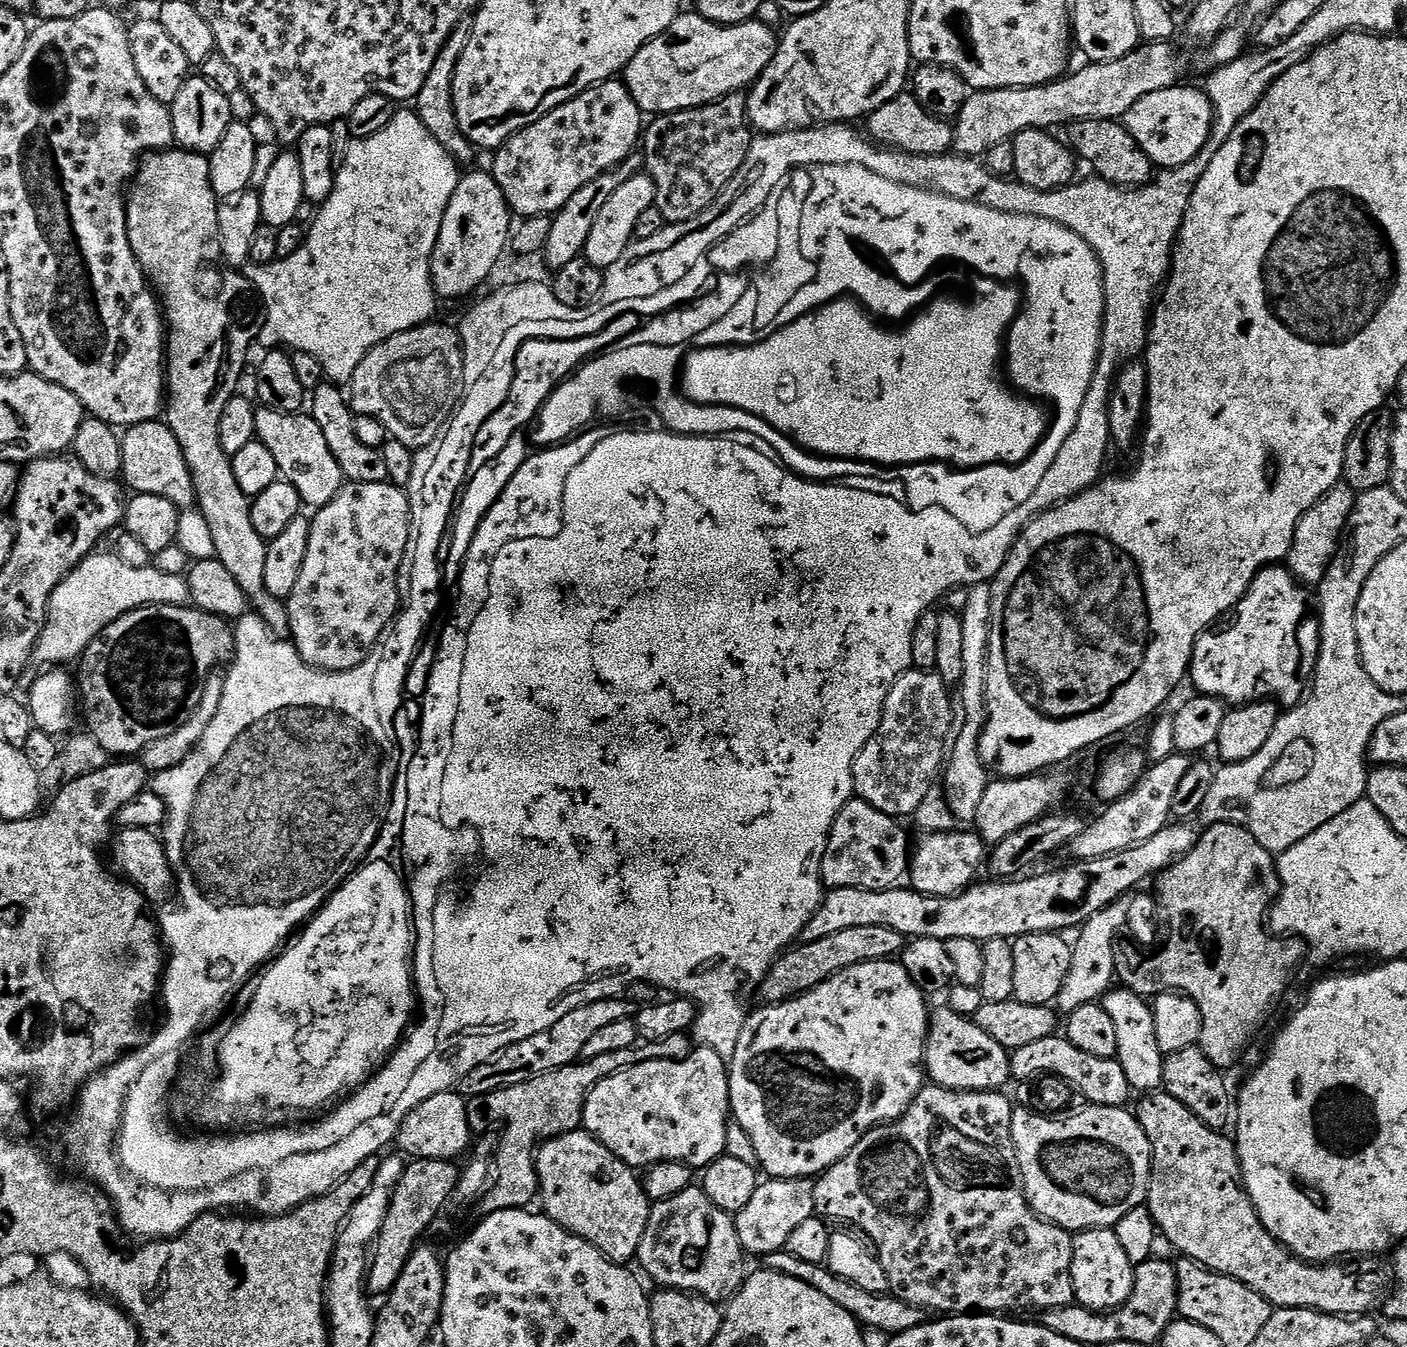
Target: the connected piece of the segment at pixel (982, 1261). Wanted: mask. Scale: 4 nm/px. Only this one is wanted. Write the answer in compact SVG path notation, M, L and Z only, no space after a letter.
M929 1083L921 1088L914 1102L910 1102L910 1106L898 1119L871 1128L860 1139L858 1146L850 1150L850 1154L846 1154L841 1160L834 1162L834 1166L815 1177L816 1215L829 1222L849 1220L850 1223L857 1224L852 1226L867 1237L877 1258L882 1262L882 1270L886 1270L891 1295L897 1296L902 1302L923 1308L929 1313L936 1312L932 1314L1020 1314L1023 1308L1065 1308L1076 1299L1070 1274L1073 1233L1048 1223L1028 1204L1028 1195L1024 1193L1024 1179L1018 1166L1018 1154L1012 1137L1014 1104L1011 1099L1008 1101L1004 1094L1000 1090L959 1092L954 1088L943 1088L940 1084Z

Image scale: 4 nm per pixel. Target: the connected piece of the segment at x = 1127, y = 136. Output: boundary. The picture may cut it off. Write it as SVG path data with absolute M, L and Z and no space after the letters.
M1079 120L1067 125L1066 143L1081 161L1093 168L1101 180L1118 188L1143 188L1154 176L1152 159L1134 142L1134 134L1120 120Z

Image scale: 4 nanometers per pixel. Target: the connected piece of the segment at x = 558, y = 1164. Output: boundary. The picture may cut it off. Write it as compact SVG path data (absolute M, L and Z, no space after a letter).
M583 1130L551 1137L536 1149L536 1173L540 1179L538 1196L541 1201L544 1199L543 1211L553 1222L570 1234L590 1242L590 1246L594 1246L615 1264L627 1265L628 1260L637 1259L642 1234L646 1234L646 1226L652 1213L653 1201L644 1192L641 1177L623 1160L606 1150L602 1142L598 1142Z

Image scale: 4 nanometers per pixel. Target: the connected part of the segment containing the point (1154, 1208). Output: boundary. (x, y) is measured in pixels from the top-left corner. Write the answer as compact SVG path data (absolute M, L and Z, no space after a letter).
M1161 1090L1145 1095L1144 1100L1137 1108L1134 1108L1136 1121L1142 1126L1142 1130L1146 1134L1146 1138L1152 1147L1152 1177L1148 1183L1148 1199L1146 1206L1150 1210L1150 1214L1154 1218L1159 1235L1164 1236L1177 1248L1181 1253L1181 1257L1194 1261L1196 1264L1208 1268L1212 1272L1217 1272L1223 1276L1234 1278L1238 1282L1242 1282L1246 1286L1250 1286L1250 1290L1254 1290L1258 1294L1262 1294L1262 1298L1266 1298L1273 1309L1277 1308L1306 1308L1308 1310L1318 1310L1326 1314L1334 1314L1335 1316L1366 1316L1375 1313L1377 1309L1383 1305L1384 1301L1390 1295L1390 1280L1387 1275L1383 1276L1380 1272L1360 1272L1359 1263L1348 1262L1343 1268L1340 1262L1325 1262L1321 1265L1313 1264L1303 1260L1301 1256L1294 1256L1288 1251L1284 1245L1279 1244L1276 1239L1269 1234L1266 1226L1262 1226L1262 1222L1258 1218L1258 1214L1254 1210L1254 1202L1249 1198L1247 1190L1244 1189L1244 1175L1240 1169L1240 1159L1236 1153L1235 1143L1231 1139L1224 1137L1223 1131L1206 1126L1197 1116L1190 1114L1190 1110L1186 1110L1186 1106L1182 1106L1182 1102L1178 1102L1178 1098L1168 1095L1167 1092Z

